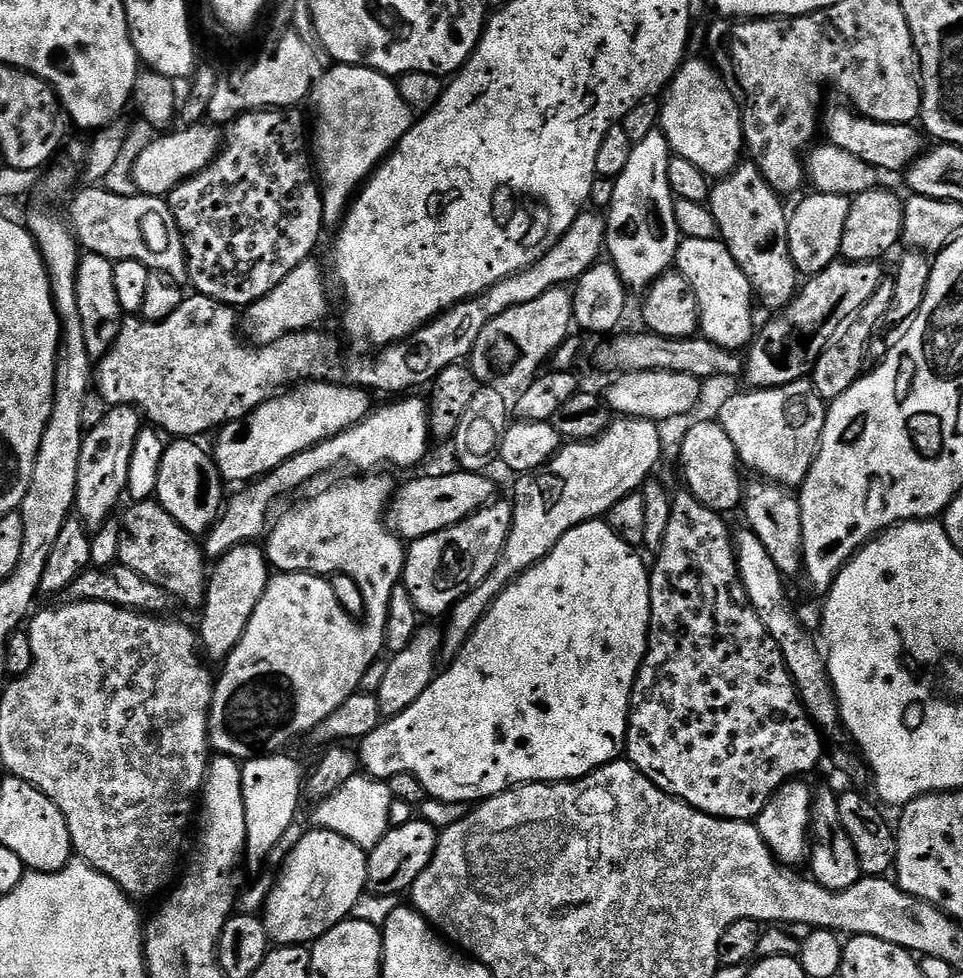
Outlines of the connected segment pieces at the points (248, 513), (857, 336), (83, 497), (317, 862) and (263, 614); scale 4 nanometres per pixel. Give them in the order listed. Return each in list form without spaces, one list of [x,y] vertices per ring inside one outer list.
[[[396,398],[393,404],[384,404],[381,408],[379,405],[354,427],[315,444],[310,450],[282,462],[267,476],[241,487],[244,489],[229,504],[227,501],[223,505],[222,511],[209,527],[206,533],[208,541],[202,544],[203,551],[209,557],[219,558],[242,544],[259,541],[265,535],[269,523],[267,512],[271,510],[272,503],[279,496],[288,496],[327,472],[336,472],[339,468],[357,468],[357,473],[372,474],[383,469],[380,468],[383,464],[389,464],[392,468],[412,468],[422,463],[430,445],[428,406],[423,399],[408,399],[412,398]]]
[[[885,282],[874,290],[874,294],[863,304],[850,318],[846,318],[834,330],[834,334],[828,340],[828,344],[822,350],[822,354],[816,359],[816,365],[812,367],[811,382],[813,388],[820,395],[820,399],[825,402],[837,400],[856,379],[862,375],[866,368],[864,352],[868,349],[870,341],[873,339],[872,327],[879,320],[883,321],[888,315],[890,298],[892,297],[892,285]]]
[[[116,406],[105,411],[98,426],[83,433],[78,454],[78,476],[74,512],[85,529],[95,530],[109,521],[108,514],[115,508],[128,484],[128,463],[132,460],[132,447],[140,432],[142,417],[135,408]]]
[[[318,827],[305,831],[301,841],[289,853],[286,863],[279,869],[280,876],[275,877],[272,893],[262,909],[262,919],[269,937],[280,946],[290,944],[308,946],[321,936],[325,936],[334,926],[349,919],[355,904],[365,895],[367,865],[368,852],[354,842],[342,838],[342,834],[334,834],[329,828]]]
[[[281,572],[273,575],[246,626],[246,634],[242,634],[236,649],[230,653],[227,660],[223,661],[221,668],[224,669],[221,670],[220,676],[218,672],[218,679],[212,690],[212,709],[208,712],[208,743],[211,751],[222,756],[232,756],[235,760],[245,762],[258,756],[283,753],[287,749],[284,747],[291,740],[296,740],[299,736],[306,735],[307,732],[308,735],[315,733],[316,727],[322,722],[326,722],[326,718],[330,718],[330,714],[334,714],[334,710],[338,710],[338,706],[342,706],[342,702],[346,702],[346,698],[355,696],[360,691],[362,674],[366,674],[366,670],[370,670],[370,666],[376,660],[381,659],[382,648],[379,639],[370,632],[363,634],[365,625],[363,623],[360,625],[360,623],[361,621],[357,617],[342,610],[338,598],[334,598],[331,583],[325,577],[311,576],[305,572]]]

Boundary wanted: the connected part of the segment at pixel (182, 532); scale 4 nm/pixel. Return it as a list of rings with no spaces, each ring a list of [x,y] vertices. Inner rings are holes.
[[[149,500],[134,505],[119,525],[119,563],[134,570],[134,574],[154,582],[154,586],[167,592],[173,601],[181,600],[186,607],[199,609],[204,602],[206,587],[205,557],[201,545],[197,537],[170,518],[170,514],[158,502]]]

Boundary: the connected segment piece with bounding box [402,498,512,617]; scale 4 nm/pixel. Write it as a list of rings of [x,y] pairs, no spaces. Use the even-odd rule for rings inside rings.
[[[493,499],[491,504],[484,505],[462,522],[450,526],[446,530],[438,530],[438,534],[430,534],[426,538],[418,538],[407,545],[404,558],[404,574],[402,586],[410,594],[417,613],[424,616],[440,616],[451,612],[457,602],[466,594],[470,594],[494,570],[502,550],[506,546],[506,538],[512,525],[512,506],[507,499]]]

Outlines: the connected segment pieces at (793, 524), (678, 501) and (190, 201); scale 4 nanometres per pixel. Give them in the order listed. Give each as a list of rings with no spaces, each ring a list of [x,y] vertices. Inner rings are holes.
[[[756,482],[743,489],[742,513],[747,527],[766,546],[770,558],[774,558],[774,566],[786,578],[800,576],[804,566],[804,551],[802,550],[802,514],[800,501],[789,489],[771,482]]]
[[[680,490],[680,493],[671,497],[672,509],[670,510],[670,518],[666,527],[666,534],[664,541],[661,544],[659,551],[655,553],[654,558],[656,561],[651,561],[650,575],[648,581],[650,582],[650,622],[648,623],[648,652],[644,655],[644,661],[640,667],[640,672],[636,676],[636,684],[632,688],[632,699],[630,701],[630,711],[628,713],[628,738],[626,741],[626,759],[629,764],[633,764],[635,768],[642,773],[646,778],[650,778],[650,782],[654,782],[654,786],[658,786],[668,796],[674,796],[678,800],[683,800],[684,803],[690,805],[692,808],[697,808],[700,812],[705,812],[707,816],[720,816],[724,820],[747,820],[749,822],[755,821],[759,816],[768,801],[772,799],[772,796],[783,784],[788,783],[790,780],[794,780],[803,777],[803,772],[812,772],[820,764],[820,759],[824,756],[824,744],[822,739],[822,733],[815,724],[812,723],[807,710],[804,709],[804,703],[800,700],[800,694],[796,690],[796,683],[792,680],[792,675],[788,672],[786,662],[782,658],[782,654],[778,650],[778,646],[774,642],[774,638],[770,638],[770,634],[766,630],[766,626],[762,626],[762,618],[758,618],[758,614],[754,610],[754,606],[748,601],[748,595],[746,590],[742,586],[740,581],[740,575],[738,574],[738,566],[736,565],[736,549],[734,547],[734,532],[721,513],[710,510],[706,506],[702,506],[700,502],[687,490]]]
[[[261,110],[258,112],[244,112],[227,125],[228,145],[219,149],[218,155],[205,166],[201,172],[194,174],[190,179],[177,184],[166,197],[168,211],[172,215],[172,221],[176,224],[176,231],[184,243],[184,267],[186,269],[187,283],[192,283],[197,293],[211,300],[217,300],[219,304],[229,306],[247,306],[256,300],[261,300],[268,294],[290,270],[294,270],[300,263],[313,255],[312,250],[320,238],[320,231],[326,228],[324,223],[324,197],[322,189],[314,175],[314,164],[310,159],[309,149],[306,147],[306,136],[300,133],[300,128],[287,116],[284,110]]]

